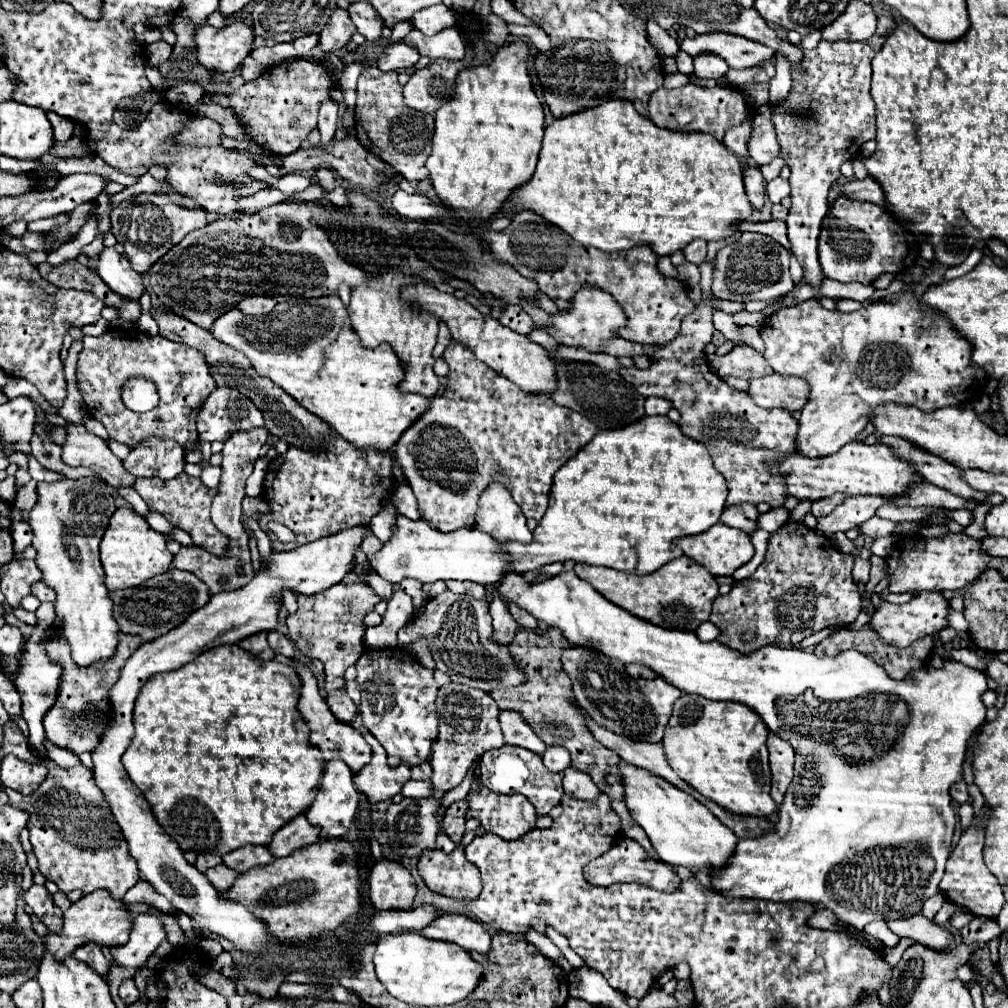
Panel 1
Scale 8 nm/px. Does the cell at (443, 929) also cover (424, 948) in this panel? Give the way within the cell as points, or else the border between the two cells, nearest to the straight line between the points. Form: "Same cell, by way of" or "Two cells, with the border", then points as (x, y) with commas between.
Two cells, with the border (422, 934), (430, 939), (455, 943), (457, 946), (462, 947), (462, 949), (472, 953)

